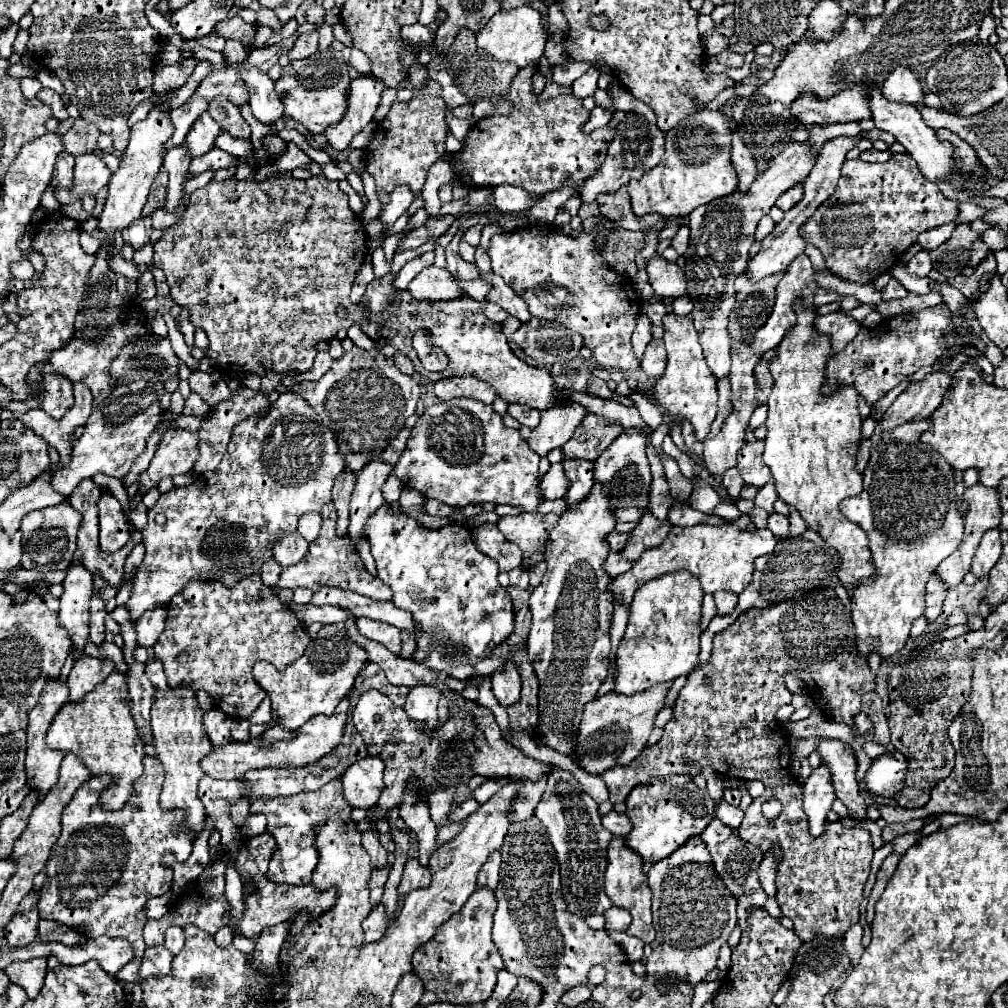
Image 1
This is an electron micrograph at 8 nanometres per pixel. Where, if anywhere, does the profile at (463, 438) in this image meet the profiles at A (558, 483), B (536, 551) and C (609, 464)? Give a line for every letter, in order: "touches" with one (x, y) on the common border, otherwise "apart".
A: touches (541, 490)
B: touches (528, 511)
C: apart

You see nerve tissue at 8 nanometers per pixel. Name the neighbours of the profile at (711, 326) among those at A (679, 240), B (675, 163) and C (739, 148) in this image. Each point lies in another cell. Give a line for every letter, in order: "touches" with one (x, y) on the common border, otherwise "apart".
A: touches (688, 240)
B: touches (712, 201)
C: touches (748, 188)

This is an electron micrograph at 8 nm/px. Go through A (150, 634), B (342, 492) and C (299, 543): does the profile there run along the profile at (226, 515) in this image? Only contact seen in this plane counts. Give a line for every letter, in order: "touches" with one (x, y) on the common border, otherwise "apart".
A: touches (147, 611)
B: touches (333, 485)
C: touches (278, 540)

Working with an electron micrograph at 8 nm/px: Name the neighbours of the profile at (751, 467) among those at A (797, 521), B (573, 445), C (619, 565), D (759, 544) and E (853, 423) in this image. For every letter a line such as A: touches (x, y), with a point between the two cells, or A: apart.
A: apart
B: apart
C: apart
D: apart
E: touches (764, 462)

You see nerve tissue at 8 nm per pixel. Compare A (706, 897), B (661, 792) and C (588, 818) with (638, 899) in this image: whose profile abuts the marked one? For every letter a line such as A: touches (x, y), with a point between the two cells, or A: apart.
A: touches (650, 903)
B: touches (631, 849)
C: touches (604, 873)

